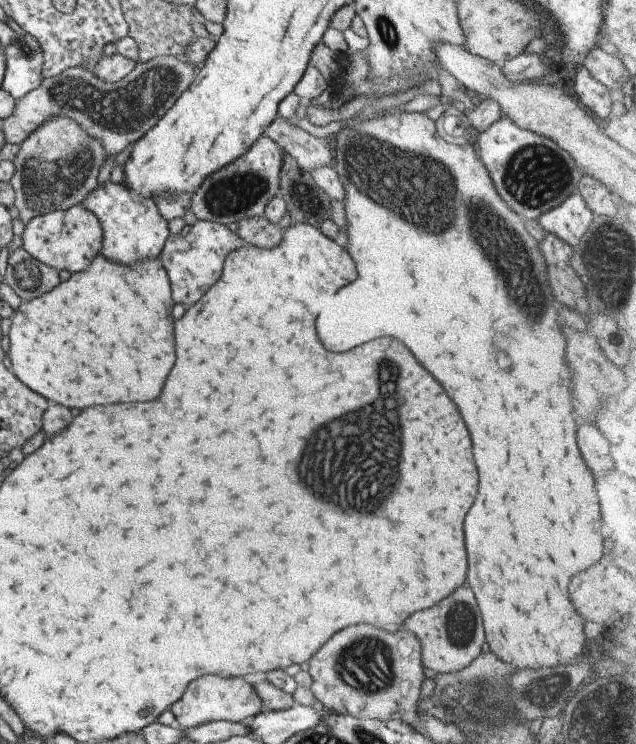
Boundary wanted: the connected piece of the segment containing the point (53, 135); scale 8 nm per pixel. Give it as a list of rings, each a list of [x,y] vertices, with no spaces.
[[[54,117],[46,121],[41,127],[35,129],[33,133],[21,142],[21,147],[13,163],[16,167],[14,176],[9,180],[15,192],[14,214],[27,225],[37,216],[64,210],[82,203],[83,200],[98,187],[98,172],[108,156],[99,140],[92,138],[84,132],[78,124],[68,117]]]

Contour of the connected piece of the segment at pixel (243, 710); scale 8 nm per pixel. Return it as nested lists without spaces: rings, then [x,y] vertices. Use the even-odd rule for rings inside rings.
[[[216,675],[202,676],[194,679],[184,691],[184,694],[170,705],[175,718],[182,728],[198,726],[210,721],[230,721],[242,723],[243,720],[257,715],[263,710],[263,704],[254,687],[242,677],[224,678]]]

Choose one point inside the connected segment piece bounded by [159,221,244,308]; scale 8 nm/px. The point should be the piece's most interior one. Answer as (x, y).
(193, 263)

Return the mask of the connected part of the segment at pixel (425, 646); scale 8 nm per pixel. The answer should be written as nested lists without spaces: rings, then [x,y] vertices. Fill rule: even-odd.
[[[466,586],[458,588],[454,594],[450,594],[436,606],[411,614],[404,622],[404,628],[418,637],[423,666],[438,674],[452,674],[466,668],[480,656],[484,646],[484,628],[482,628],[480,608],[474,600],[474,592]]]

